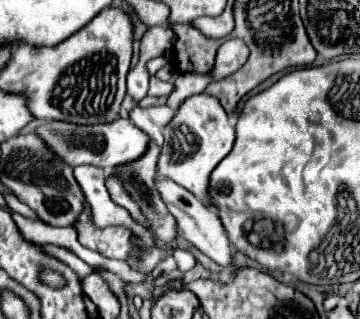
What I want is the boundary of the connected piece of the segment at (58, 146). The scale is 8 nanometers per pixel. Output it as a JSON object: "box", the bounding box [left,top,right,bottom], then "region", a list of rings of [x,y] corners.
{"box":[35,118,149,170],"region":[[[119,118],[119,120],[115,120],[111,124],[103,124],[103,126],[75,126],[75,124],[67,124],[67,122],[41,122],[35,132],[69,166],[91,164],[91,166],[99,166],[103,170],[113,170],[119,164],[129,164],[129,162],[139,160],[139,156],[143,156],[143,152],[147,152],[147,146],[149,146],[149,136],[143,130],[135,128],[125,118]]]}

